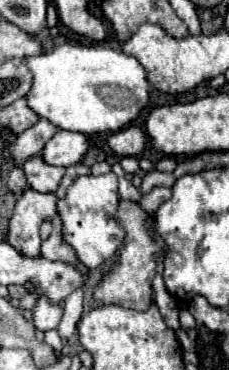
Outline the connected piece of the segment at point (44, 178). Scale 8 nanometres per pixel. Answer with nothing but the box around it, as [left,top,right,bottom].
[23,155,65,193]

